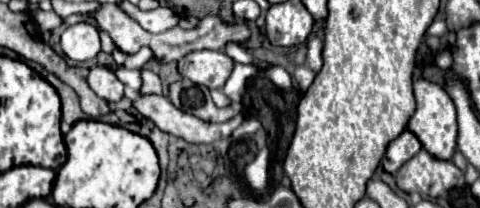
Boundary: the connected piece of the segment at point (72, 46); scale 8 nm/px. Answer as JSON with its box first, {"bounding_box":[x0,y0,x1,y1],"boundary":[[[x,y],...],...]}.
{"bounding_box":[62,24,100,62],"boundary":[[[74,24],[62,32],[62,50],[74,62],[92,60],[100,52],[98,30],[90,24]]]}

